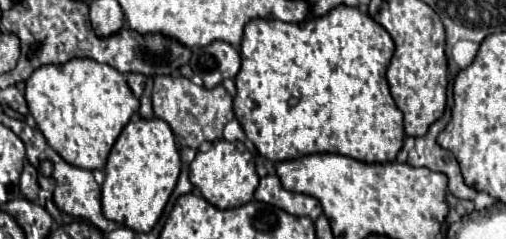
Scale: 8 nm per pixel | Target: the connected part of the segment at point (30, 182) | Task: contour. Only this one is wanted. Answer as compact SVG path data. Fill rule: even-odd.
M25 164L23 174L21 174L21 194L27 200L37 200L37 192L39 192L39 184L37 184L37 168L31 164Z

